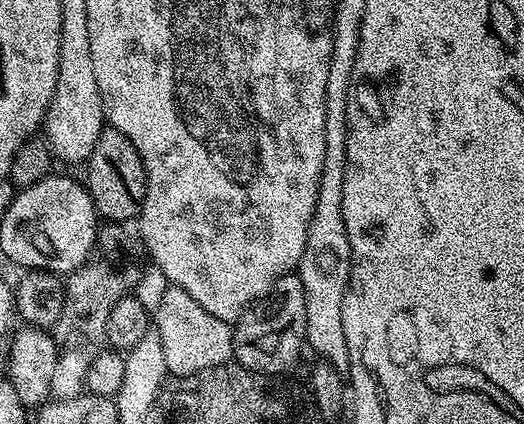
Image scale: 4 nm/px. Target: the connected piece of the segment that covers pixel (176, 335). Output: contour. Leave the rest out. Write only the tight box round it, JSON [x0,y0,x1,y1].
[153,286,233,378]

